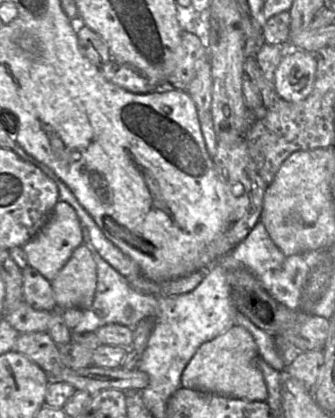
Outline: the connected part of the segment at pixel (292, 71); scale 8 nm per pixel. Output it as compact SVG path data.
M301 49L285 51L272 83L277 95L294 103L306 99L313 90L316 68L313 53Z

